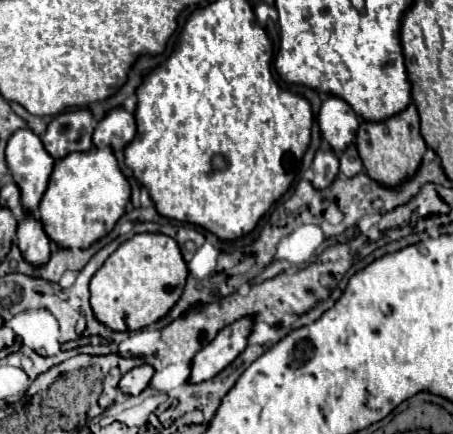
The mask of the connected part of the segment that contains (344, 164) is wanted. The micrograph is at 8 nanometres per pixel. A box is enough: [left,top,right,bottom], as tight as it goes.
[339,145,363,177]

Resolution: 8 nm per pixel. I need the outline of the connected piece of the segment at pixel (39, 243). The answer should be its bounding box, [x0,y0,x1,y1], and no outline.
[17,215,51,267]

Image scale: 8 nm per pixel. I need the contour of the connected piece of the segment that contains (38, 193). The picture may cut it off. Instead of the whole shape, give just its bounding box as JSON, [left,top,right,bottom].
[7,129,53,213]

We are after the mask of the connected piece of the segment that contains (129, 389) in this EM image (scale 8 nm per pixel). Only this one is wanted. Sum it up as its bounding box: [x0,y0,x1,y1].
[119,363,155,395]

